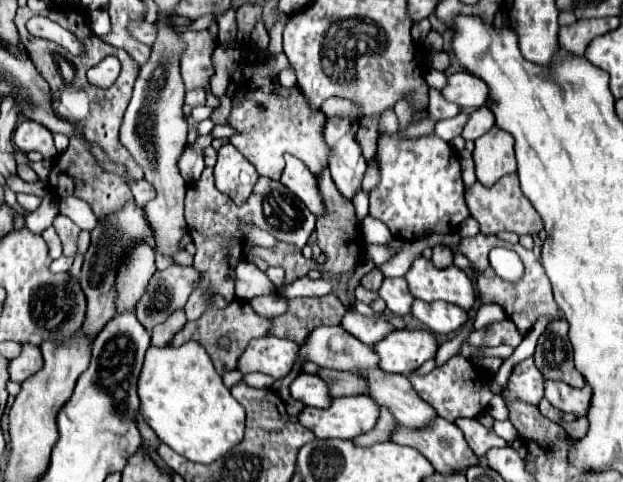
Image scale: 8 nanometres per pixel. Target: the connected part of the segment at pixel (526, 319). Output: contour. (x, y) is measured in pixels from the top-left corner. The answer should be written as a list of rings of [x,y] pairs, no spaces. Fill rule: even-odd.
[[[477,233],[475,237],[465,237],[465,239],[461,239],[459,251],[461,251],[461,253],[471,261],[471,265],[473,265],[473,275],[475,275],[475,285],[477,285],[479,301],[481,301],[483,305],[491,305],[491,303],[501,305],[503,311],[507,313],[507,317],[515,323],[515,327],[519,329],[519,333],[521,333],[523,337],[529,335],[529,331],[533,329],[533,325],[537,323],[539,317],[547,315],[547,317],[549,317],[549,323],[553,323],[553,321],[559,319],[559,309],[557,309],[557,305],[555,305],[555,301],[553,301],[551,285],[549,285],[549,281],[547,281],[547,275],[543,273],[543,267],[541,267],[539,259],[535,257],[535,253],[533,253],[531,249],[525,249],[525,247],[521,247],[519,243],[513,245],[513,243],[503,241],[503,239],[495,237],[495,235]],[[493,247],[511,247],[511,249],[515,249],[515,251],[519,253],[519,257],[521,257],[523,263],[525,263],[525,275],[523,275],[523,279],[521,279],[519,283],[507,283],[507,281],[499,279],[499,277],[493,273],[493,269],[491,269],[491,265],[489,265],[489,259],[487,259],[487,255],[489,255],[489,251],[491,251]]]

